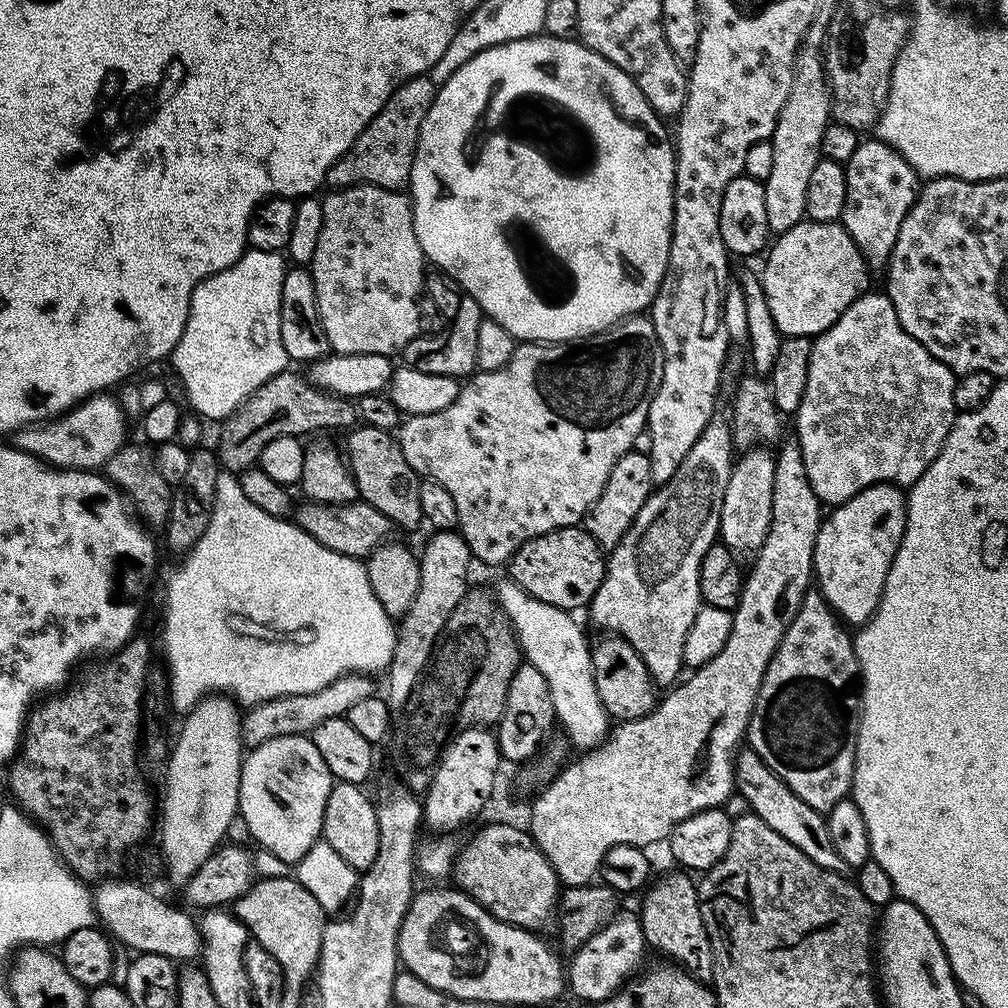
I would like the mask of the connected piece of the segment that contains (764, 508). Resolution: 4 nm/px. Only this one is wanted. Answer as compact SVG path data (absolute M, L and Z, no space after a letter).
M757 446L747 449L744 456L732 465L732 473L722 498L720 515L720 535L723 547L733 554L740 552L755 553L762 546L770 530L770 514L774 502L774 466L775 455L767 447Z

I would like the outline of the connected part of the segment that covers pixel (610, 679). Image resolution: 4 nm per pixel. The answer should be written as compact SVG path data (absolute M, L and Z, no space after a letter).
M608 634L605 637L605 640L600 640L597 644L595 641L591 645L594 682L598 686L598 698L602 706L616 722L637 720L650 714L658 703L657 681L628 640L615 634Z

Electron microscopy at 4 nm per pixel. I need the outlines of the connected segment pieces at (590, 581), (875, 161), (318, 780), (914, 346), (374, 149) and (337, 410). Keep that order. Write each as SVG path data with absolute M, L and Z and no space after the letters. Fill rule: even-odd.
M573 526L571 528L559 528L550 534L542 534L530 542L521 546L512 559L506 565L507 575L526 594L538 598L538 602L546 602L550 606L558 606L565 610L577 610L583 606L591 605L592 596L598 590L598 586L604 581L604 569L606 567L606 556L589 532L585 532L583 527Z
M861 139L858 150L854 150L851 162L844 165L846 206L842 210L839 223L843 224L850 238L854 238L854 244L858 246L862 258L868 263L869 273L876 274L876 272L883 273L888 267L888 259L894 250L894 242L898 242L898 230L902 230L902 218L906 218L906 214L914 206L916 196L922 187L922 180L912 169L910 162L906 162L906 158L898 154L896 148L883 148L879 139L871 139ZM855 164L857 170L864 176L870 175L875 168L880 168L883 164L892 168L888 176L896 189L888 188L885 192L880 192L876 184L870 185L869 188L856 188Z
M308 736L270 738L245 755L240 771L238 816L250 826L255 843L295 865L321 839L326 802L334 785L318 746Z
M865 291L834 326L812 340L806 390L794 413L794 439L806 464L806 478L824 506L844 504L875 484L911 486L918 482L930 462L938 458L958 415L954 402L957 377L922 342L902 330L888 295L872 291Z
M429 75L408 79L392 92L383 110L372 119L362 134L352 143L350 150L340 156L325 176L332 187L347 188L356 184L372 184L383 189L403 191L411 185L414 158L417 154L418 135L422 122L436 97L437 85Z
M293 370L279 372L267 380L250 398L246 398L235 408L227 420L223 421L220 432L218 455L221 465L233 474L255 468L260 463L262 450L274 438L283 436L307 437L307 432L324 432L327 428L351 430L358 424L358 409L347 396L335 396L317 388L311 379L299 376Z

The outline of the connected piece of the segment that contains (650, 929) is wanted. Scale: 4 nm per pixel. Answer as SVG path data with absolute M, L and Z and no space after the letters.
M675 871L662 877L656 885L653 883L643 893L644 909L639 909L638 915L644 931L644 943L651 951L653 948L654 951L661 952L664 955L661 957L667 958L685 972L691 972L697 980L708 982L712 979L712 951L696 897L698 884L691 875Z

